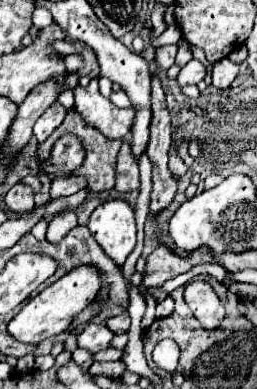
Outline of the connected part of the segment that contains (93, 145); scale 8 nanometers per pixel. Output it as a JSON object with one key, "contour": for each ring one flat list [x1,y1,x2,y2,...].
{"contour":[[71,110,71,112,67,112,65,122,51,134,51,138,47,138,42,145,38,144,38,159,49,158,53,145,63,134,73,134,73,136,77,136,77,138,81,140,81,144,83,144,83,150,85,150,85,160,83,160,83,164,81,164,77,170,73,170,73,176,83,176,83,178,87,180,87,186,89,186,91,192,111,190,113,184,115,184,115,160,117,160,117,152,119,152,119,148,121,148,121,142,119,142,119,140,107,140,103,134,97,134,93,128,87,128,87,126,81,122,81,116,77,116,75,110]]}

